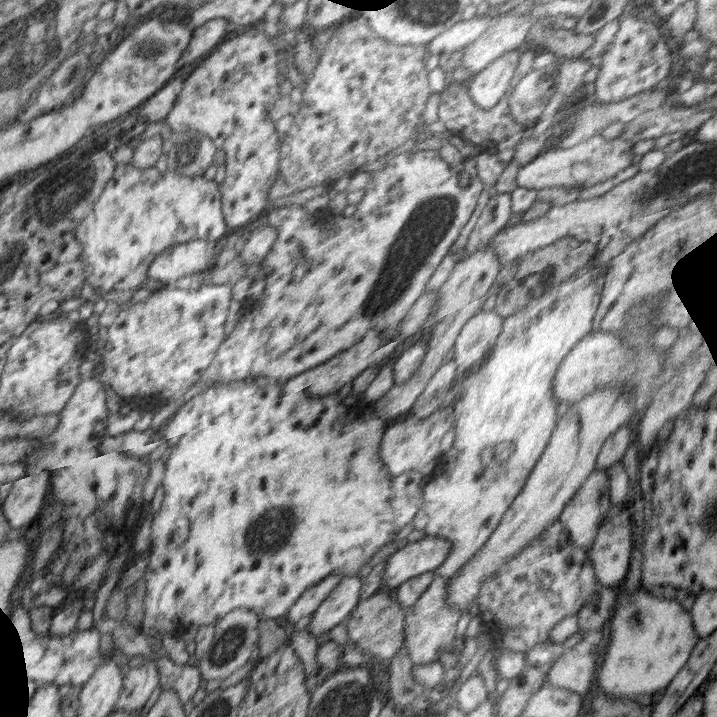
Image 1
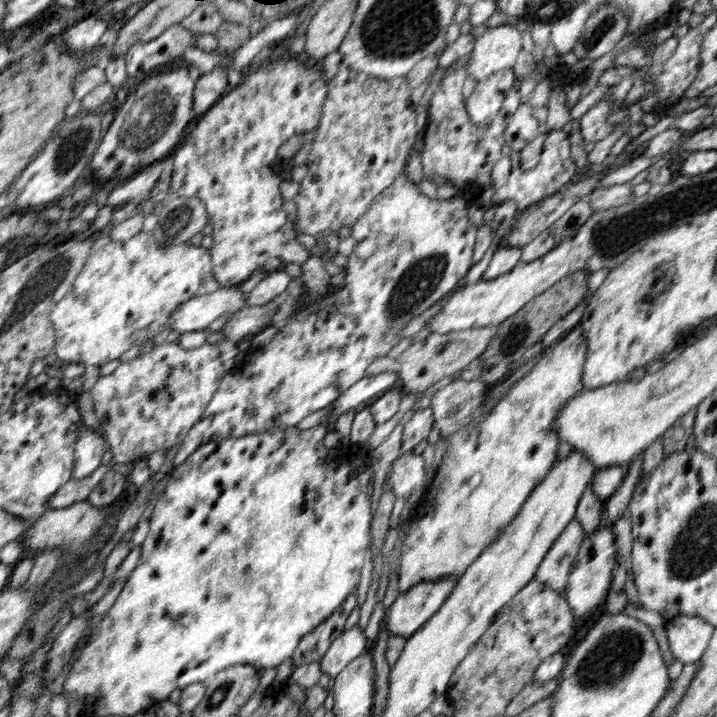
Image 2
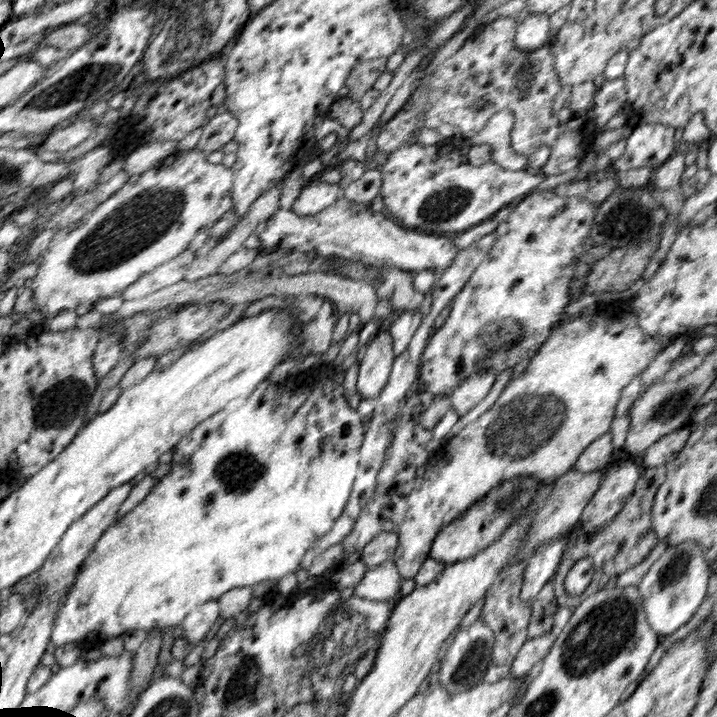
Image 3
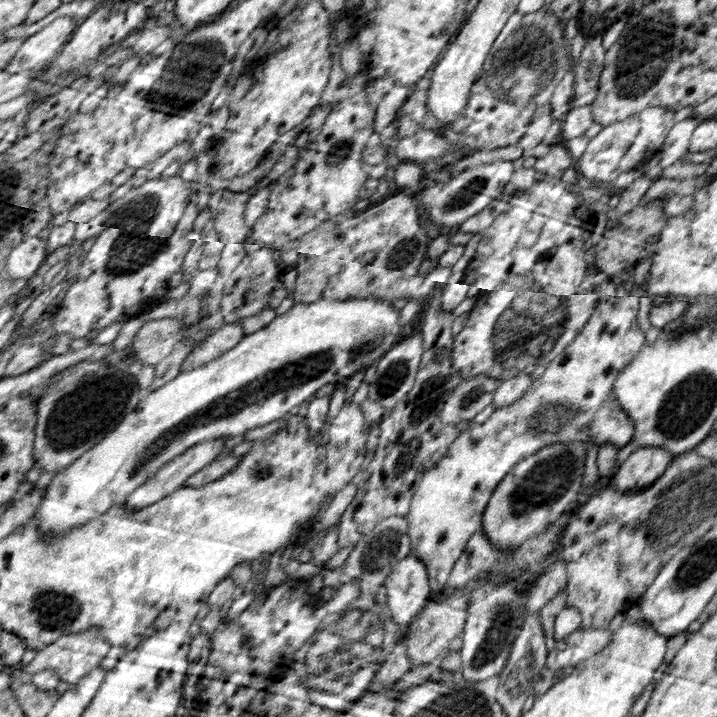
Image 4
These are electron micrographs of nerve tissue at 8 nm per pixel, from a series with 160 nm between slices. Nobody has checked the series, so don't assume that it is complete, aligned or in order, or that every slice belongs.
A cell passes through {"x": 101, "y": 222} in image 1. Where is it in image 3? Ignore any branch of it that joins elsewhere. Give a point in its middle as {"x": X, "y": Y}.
{"x": 140, "y": 228}

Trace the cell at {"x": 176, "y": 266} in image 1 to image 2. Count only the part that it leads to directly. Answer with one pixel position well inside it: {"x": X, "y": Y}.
{"x": 196, "y": 315}

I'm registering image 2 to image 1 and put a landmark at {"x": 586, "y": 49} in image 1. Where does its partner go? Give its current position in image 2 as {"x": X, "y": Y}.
{"x": 565, "y": 88}

